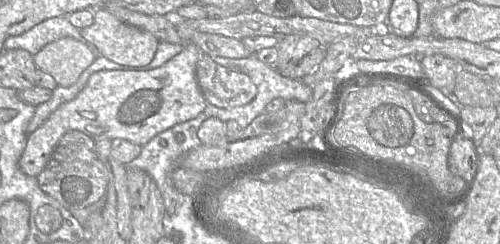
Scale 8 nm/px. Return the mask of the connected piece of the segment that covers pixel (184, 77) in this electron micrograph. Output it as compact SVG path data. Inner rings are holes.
M188 43L181 53L158 68L147 71L101 70L93 73L74 99L62 104L40 127L27 136L24 152L19 159L19 168L29 176L38 176L61 137L71 130L81 131L93 139L120 138L143 146L176 124L196 118L206 108L206 100L196 79L199 52L200 49L194 43Z

